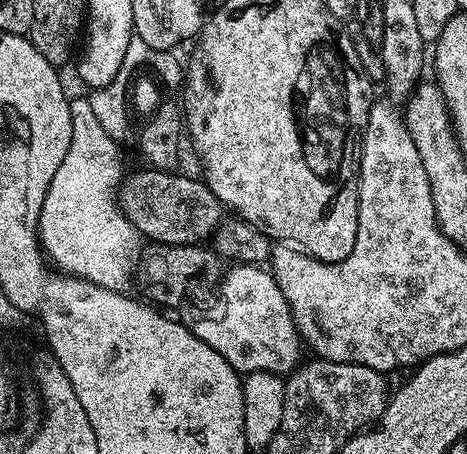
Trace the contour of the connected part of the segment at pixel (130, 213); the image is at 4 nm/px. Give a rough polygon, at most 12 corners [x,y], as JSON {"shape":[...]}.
{"shape":[[125,175],[118,208],[158,244],[197,245],[221,222],[203,179]]}

